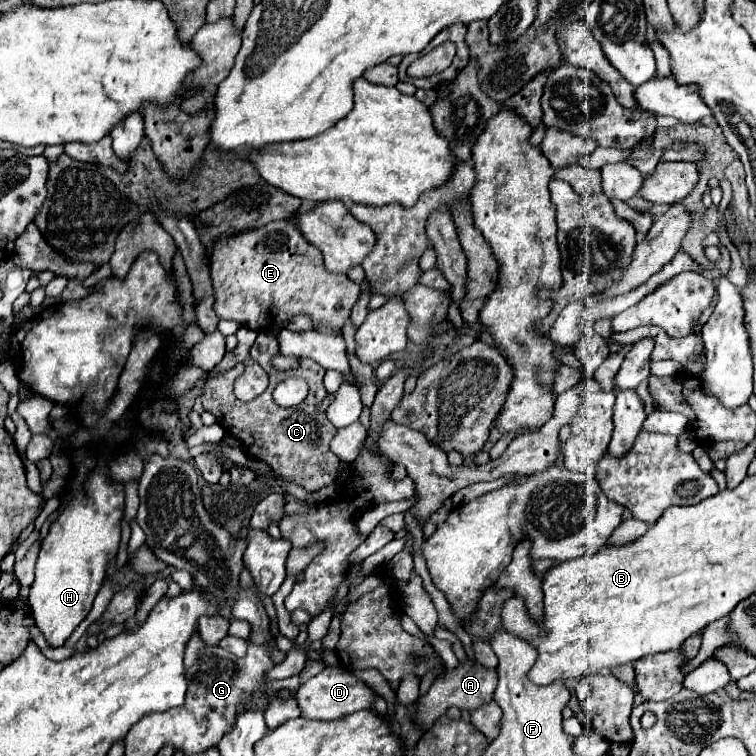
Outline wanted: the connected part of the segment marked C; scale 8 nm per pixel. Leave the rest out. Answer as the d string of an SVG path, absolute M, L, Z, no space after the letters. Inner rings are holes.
M260 333L254 347L252 347L252 359L258 361L264 371L270 375L270 385L268 389L258 395L252 401L240 401L234 395L234 379L244 371L244 365L238 363L234 369L226 371L224 375L214 377L212 381L206 381L204 385L204 395L202 395L202 405L204 409L210 407L220 407L220 415L216 415L218 423L224 427L226 435L238 441L238 447L254 461L266 463L274 473L282 475L286 481L292 481L296 485L302 485L308 491L318 491L322 487L328 487L330 483L336 481L338 469L340 469L340 457L330 451L330 441L336 435L336 427L328 421L326 413L318 409L318 403L328 395L322 383L324 377L324 367L320 367L316 361L302 357L298 367L288 369L288 371L278 371L272 365L272 359L280 353L280 345L276 337ZM286 377L302 377L310 385L308 399L304 399L296 407L280 407L272 399L274 387L280 383L280 379Z

